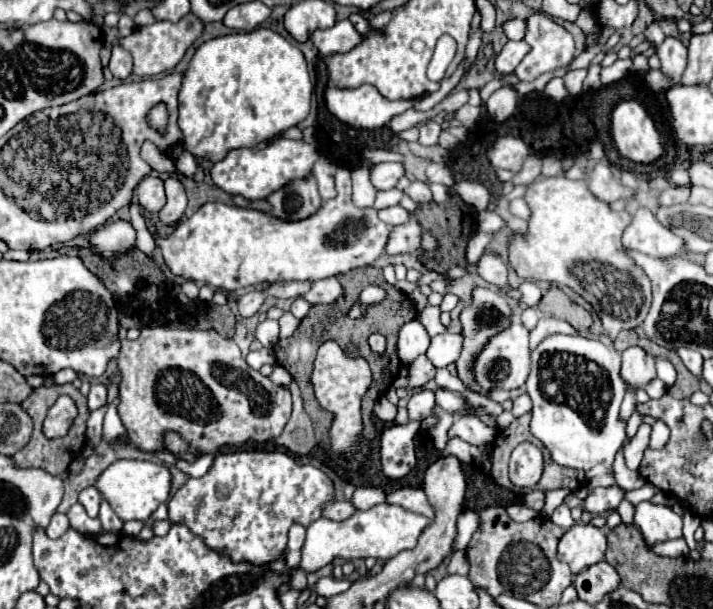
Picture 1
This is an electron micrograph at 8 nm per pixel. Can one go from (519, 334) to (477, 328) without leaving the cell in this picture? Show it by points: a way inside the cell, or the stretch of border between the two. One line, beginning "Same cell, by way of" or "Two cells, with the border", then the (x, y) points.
Two cells, with the border (477, 383), (474, 378), (473, 365), (479, 351), (481, 351), (483, 345), (486, 345), (492, 336), (506, 329), (513, 319)

